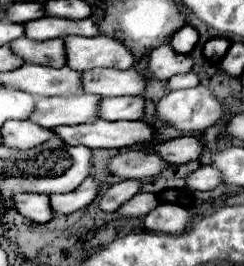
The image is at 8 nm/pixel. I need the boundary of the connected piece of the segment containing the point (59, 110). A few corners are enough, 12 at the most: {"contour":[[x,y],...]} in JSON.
{"contour":[[100,96],[38,98],[44,128],[98,120]]}

